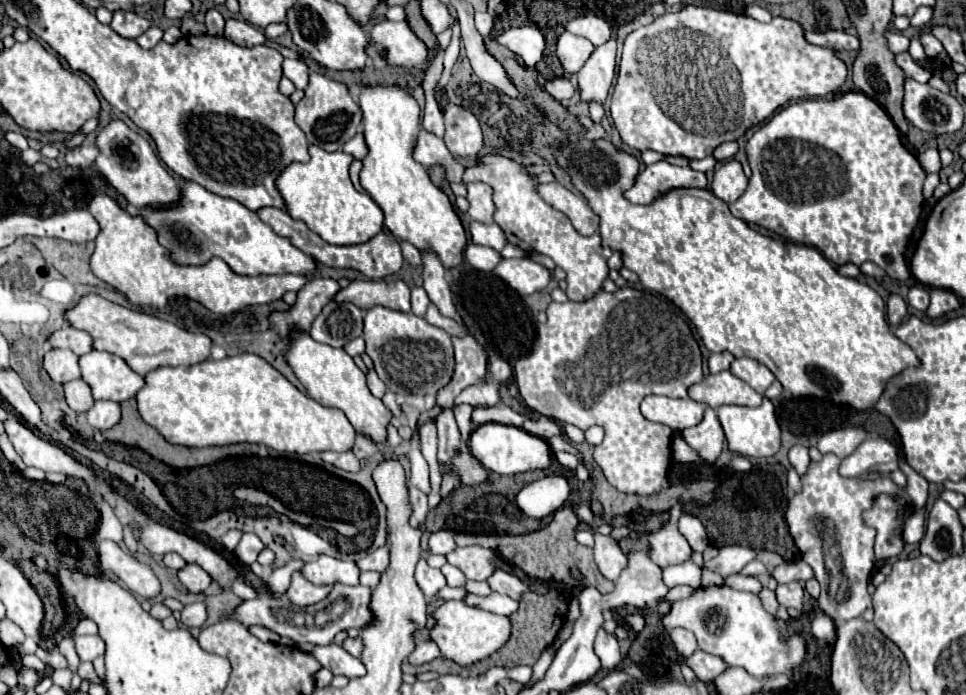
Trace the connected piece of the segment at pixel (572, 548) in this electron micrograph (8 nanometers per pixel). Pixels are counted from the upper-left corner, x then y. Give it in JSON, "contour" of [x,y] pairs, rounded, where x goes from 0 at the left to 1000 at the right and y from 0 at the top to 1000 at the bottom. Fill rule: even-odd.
{"contour":[[[586,727],[586,729],[580,729],[573,738],[569,755],[559,761],[559,764],[553,764],[553,767],[547,767],[547,770],[482,770],[482,767],[476,767],[476,770],[472,770],[472,781],[474,784],[493,781],[493,784],[499,784],[499,787],[509,787],[509,790],[513,790],[513,796],[518,801],[532,810],[536,819],[540,819],[551,833],[561,833],[561,836],[573,833],[576,839],[592,842],[592,845],[598,845],[598,842],[617,845],[621,853],[636,850],[636,839],[619,822],[615,801],[613,801],[613,790],[596,781],[596,776],[594,776],[596,755],[598,755],[598,744],[596,744],[592,727]],[[590,816],[598,816],[605,824],[602,839],[592,833]]]}

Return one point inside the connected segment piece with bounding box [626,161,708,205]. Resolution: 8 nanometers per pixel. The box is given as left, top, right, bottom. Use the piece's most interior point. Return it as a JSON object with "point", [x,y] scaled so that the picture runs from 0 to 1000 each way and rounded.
{"point":[679,258]}

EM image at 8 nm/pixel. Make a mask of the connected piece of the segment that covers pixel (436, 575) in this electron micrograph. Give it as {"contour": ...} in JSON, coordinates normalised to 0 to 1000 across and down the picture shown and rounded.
{"contour":[[[437,801],[433,807],[433,813],[431,813],[431,839],[439,850],[439,856],[445,862],[445,859],[449,859],[462,842],[462,833],[460,833],[455,819],[445,816],[441,810],[441,804]]]}

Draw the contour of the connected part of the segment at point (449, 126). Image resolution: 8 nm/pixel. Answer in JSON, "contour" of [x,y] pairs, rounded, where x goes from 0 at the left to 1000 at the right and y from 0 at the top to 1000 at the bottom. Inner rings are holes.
{"contour":[[[464,151],[460,160],[462,194],[460,206],[472,226],[491,229],[499,214],[499,186],[495,171],[474,151]]]}

